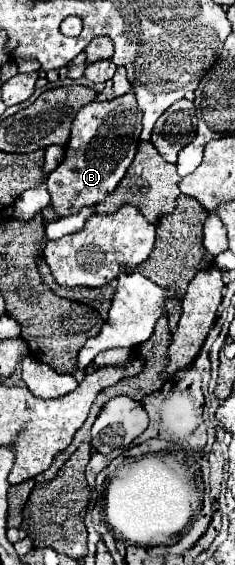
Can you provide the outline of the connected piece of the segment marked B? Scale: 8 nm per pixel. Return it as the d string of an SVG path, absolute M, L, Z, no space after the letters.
M133 93L115 97L111 101L93 101L81 107L73 119L63 161L47 177L47 189L55 213L59 217L67 217L79 213L83 207L105 201L125 177L125 171L129 169L139 145L139 133L141 111L137 109Z

